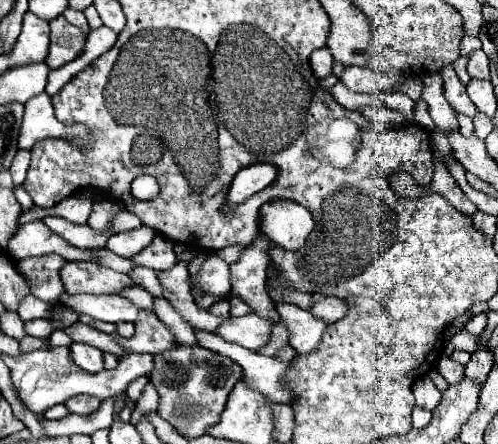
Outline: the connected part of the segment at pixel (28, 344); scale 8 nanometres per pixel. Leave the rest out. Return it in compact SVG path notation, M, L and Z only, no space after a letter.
M25 337L21 343L21 353L29 353L29 351L37 351L37 349L49 349L53 345L49 345L47 339L39 339L39 337Z

